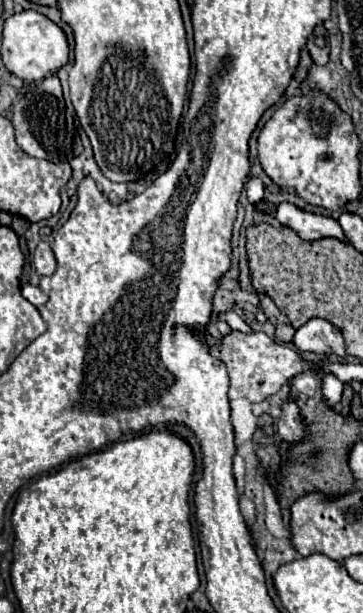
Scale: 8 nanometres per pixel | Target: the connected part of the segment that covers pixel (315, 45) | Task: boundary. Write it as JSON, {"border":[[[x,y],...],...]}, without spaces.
{"border":[[[318,25],[314,33],[308,37],[308,51],[316,65],[326,65],[330,61],[330,45],[328,45],[328,31],[324,25]]]}

